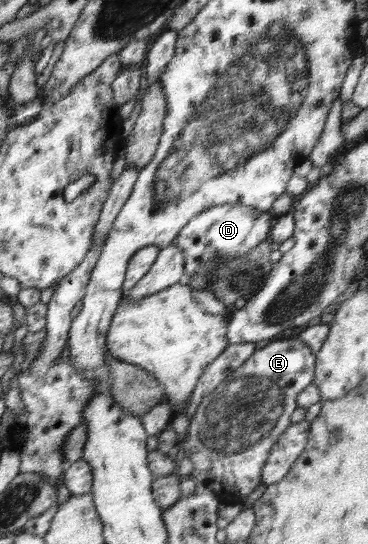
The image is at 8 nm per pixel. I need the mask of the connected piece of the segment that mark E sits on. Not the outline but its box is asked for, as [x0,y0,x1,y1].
[181,339,317,501]

